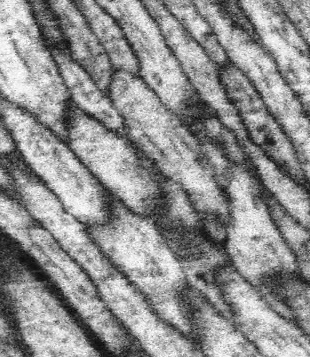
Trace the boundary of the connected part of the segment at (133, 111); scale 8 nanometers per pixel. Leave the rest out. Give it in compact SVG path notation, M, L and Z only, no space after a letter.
M119 70L114 71L114 85L111 90L112 104L125 118L126 126L130 129L132 139L142 147L143 152L155 160L160 170L173 179L178 179L190 193L190 198L196 209L201 211L218 211L222 222L227 223L227 202L219 195L215 180L211 179L211 167L200 156L199 144L195 136L179 124L175 116L167 112L159 98L149 89L143 78L133 78Z

